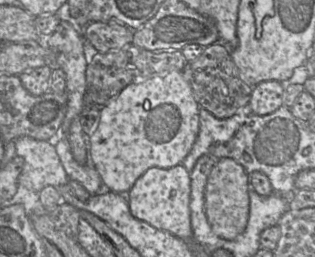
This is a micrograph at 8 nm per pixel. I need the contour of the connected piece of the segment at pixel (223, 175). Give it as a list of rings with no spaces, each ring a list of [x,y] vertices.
[[[219,158],[207,178],[205,186],[205,214],[218,237],[233,240],[246,228],[249,217],[250,177],[245,169],[231,158]]]

